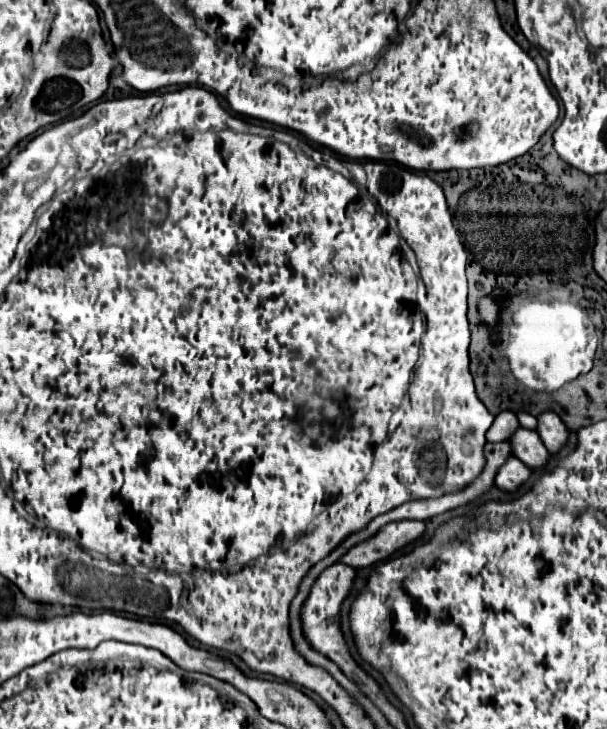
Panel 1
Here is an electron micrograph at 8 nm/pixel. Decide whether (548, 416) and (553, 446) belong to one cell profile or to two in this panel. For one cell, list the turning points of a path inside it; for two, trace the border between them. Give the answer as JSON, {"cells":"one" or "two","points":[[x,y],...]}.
{"cells":"one","points":[[554,432]]}

